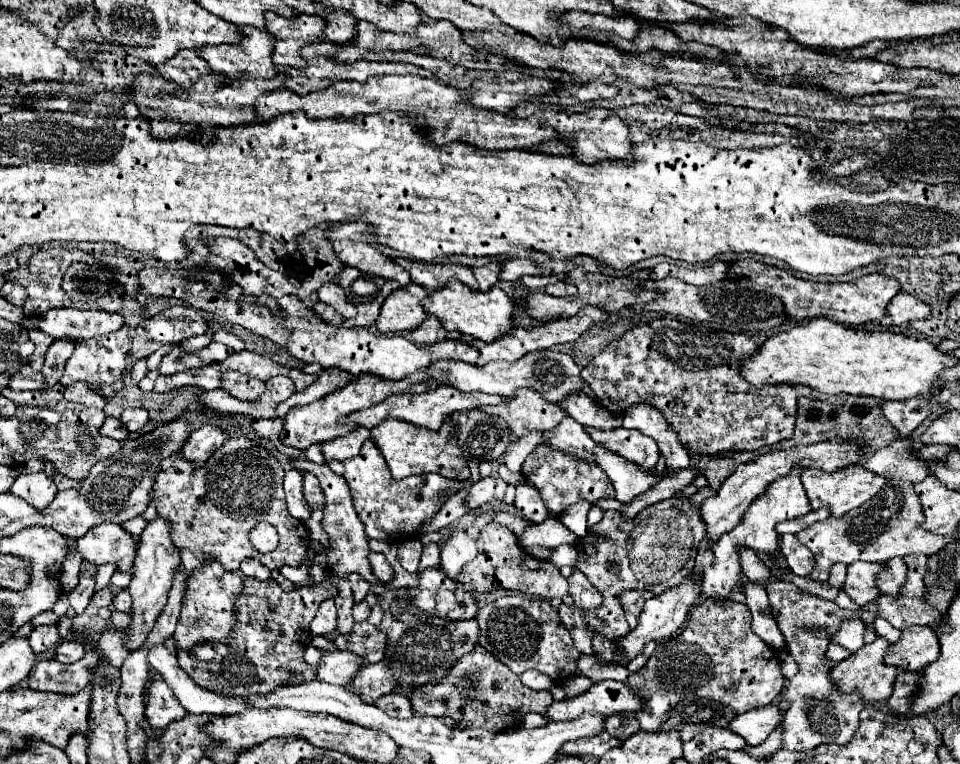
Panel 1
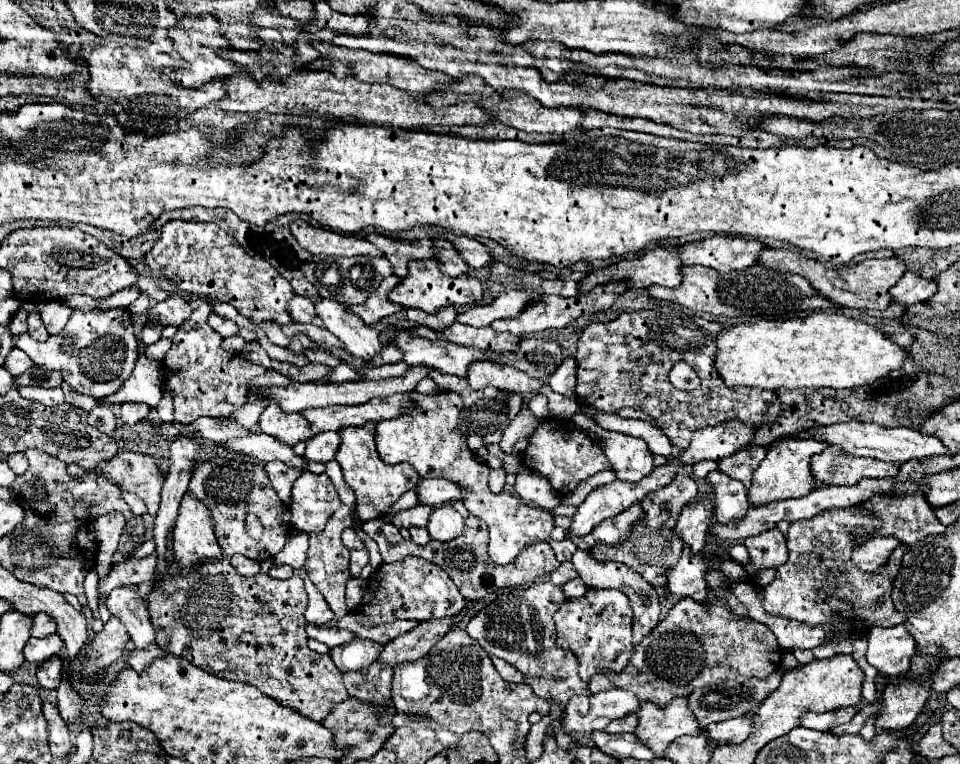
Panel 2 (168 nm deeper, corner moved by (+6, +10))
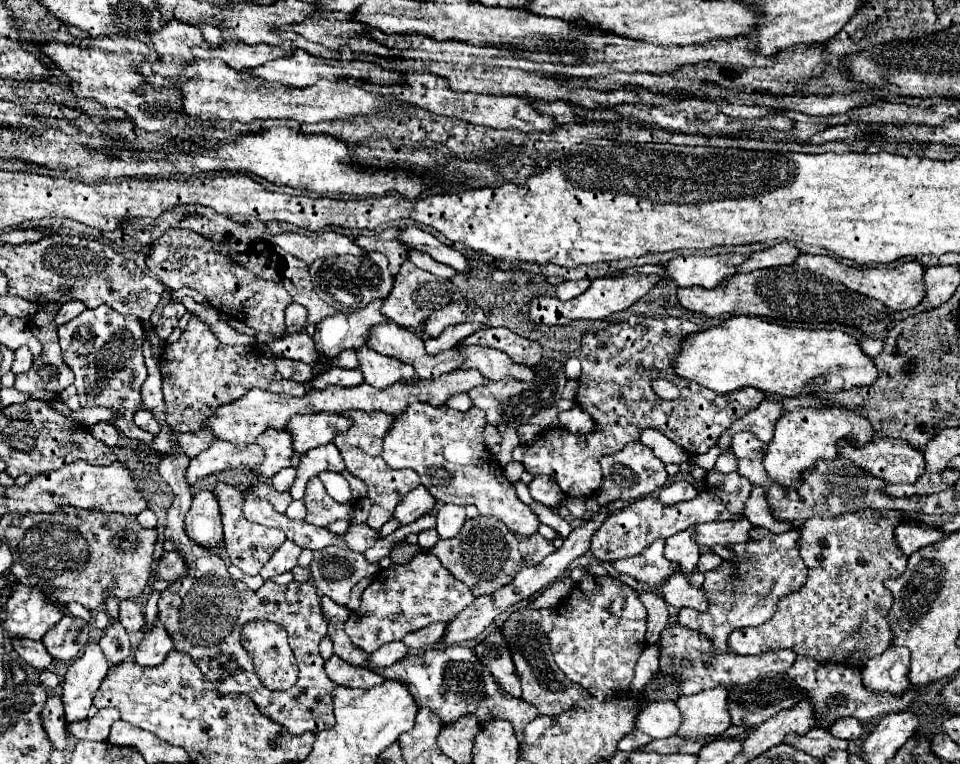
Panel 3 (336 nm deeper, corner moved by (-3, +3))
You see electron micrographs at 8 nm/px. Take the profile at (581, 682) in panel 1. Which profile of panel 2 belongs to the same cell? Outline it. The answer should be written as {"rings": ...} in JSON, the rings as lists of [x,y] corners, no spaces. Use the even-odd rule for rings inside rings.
{"rings":[[[598,674],[598,678],[594,678],[594,682],[590,682],[588,684],[588,688],[592,690],[592,694],[596,694],[596,692],[602,692],[602,690],[612,690],[612,688],[616,688],[606,676],[600,676]]]}

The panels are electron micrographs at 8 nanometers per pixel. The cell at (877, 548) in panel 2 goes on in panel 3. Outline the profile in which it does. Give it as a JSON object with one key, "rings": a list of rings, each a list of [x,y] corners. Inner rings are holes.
{"rings":[[[903,521],[897,529],[895,529],[895,541],[899,543],[899,549],[905,555],[915,553],[917,549],[931,545],[935,541],[943,539],[943,535],[937,529],[931,529],[927,525],[919,525],[919,523],[909,523]]]}

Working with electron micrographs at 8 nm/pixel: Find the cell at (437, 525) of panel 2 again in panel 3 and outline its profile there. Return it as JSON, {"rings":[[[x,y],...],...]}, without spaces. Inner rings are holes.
{"rings":[[[441,505],[437,511],[437,533],[441,539],[455,537],[465,523],[465,507]]]}

